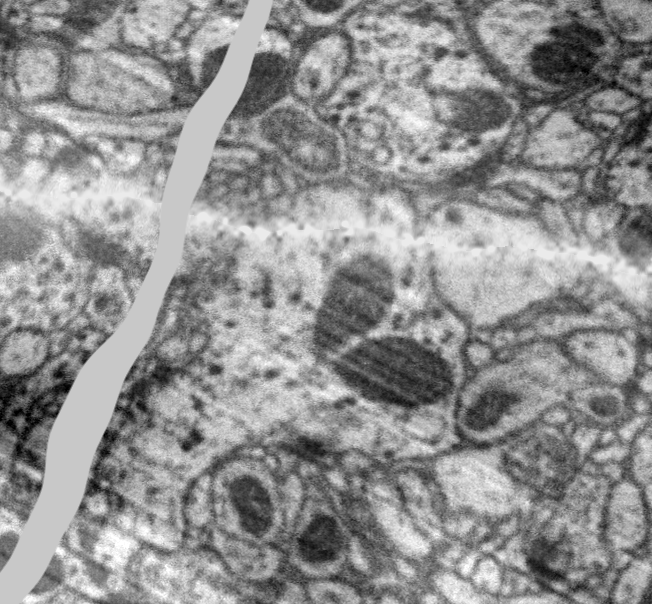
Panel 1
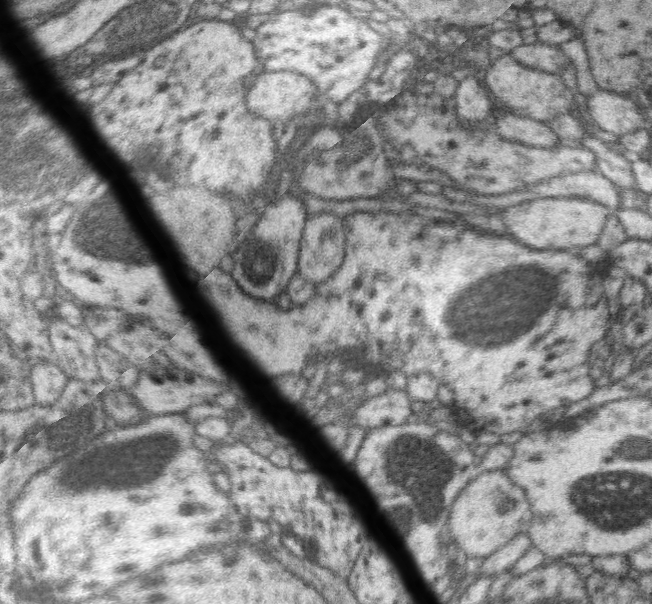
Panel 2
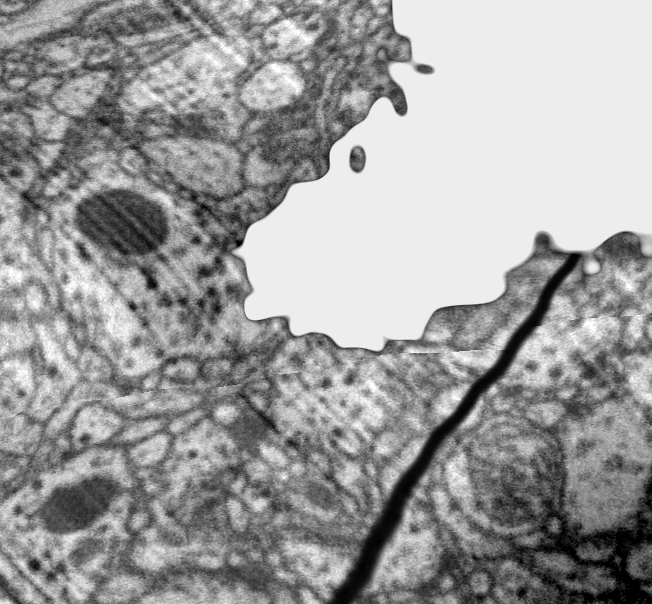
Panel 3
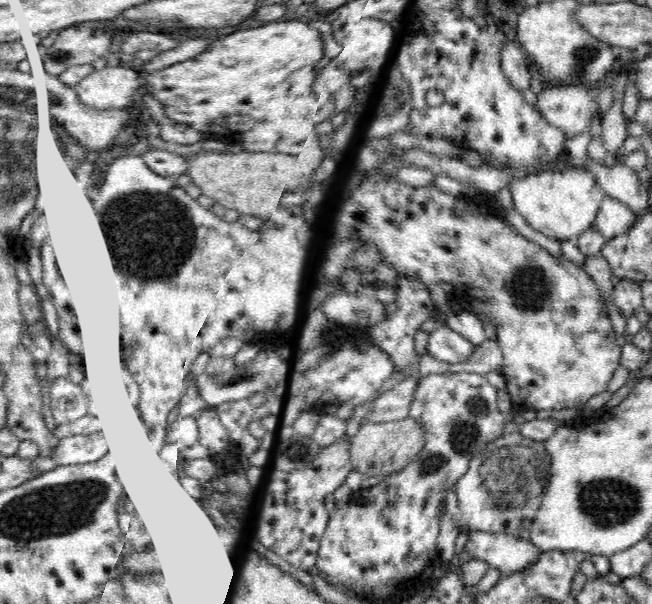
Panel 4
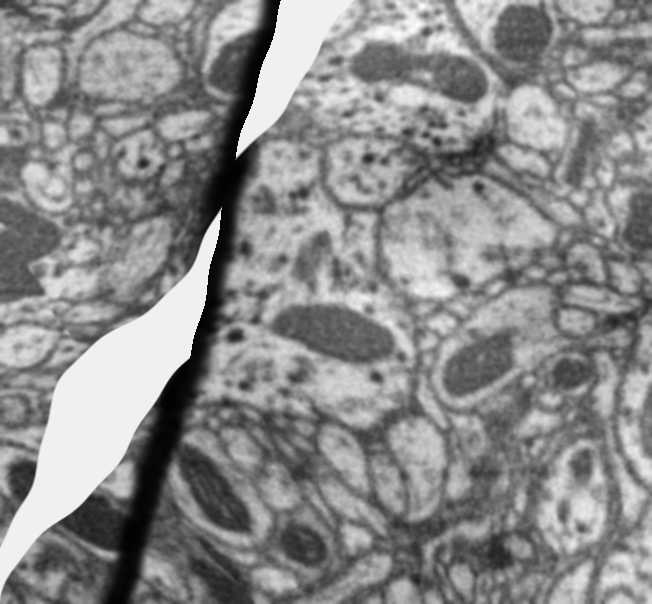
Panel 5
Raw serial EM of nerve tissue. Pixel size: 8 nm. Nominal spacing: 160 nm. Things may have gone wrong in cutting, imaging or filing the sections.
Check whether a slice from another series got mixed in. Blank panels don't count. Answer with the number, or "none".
none

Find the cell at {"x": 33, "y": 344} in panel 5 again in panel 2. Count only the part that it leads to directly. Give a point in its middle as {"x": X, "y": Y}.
{"x": 166, "y": 393}

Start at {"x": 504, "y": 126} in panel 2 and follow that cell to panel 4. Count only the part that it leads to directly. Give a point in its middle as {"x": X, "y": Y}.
{"x": 569, "y": 109}

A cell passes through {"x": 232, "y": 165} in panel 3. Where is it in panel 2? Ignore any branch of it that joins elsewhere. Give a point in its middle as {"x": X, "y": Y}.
{"x": 195, "y": 230}

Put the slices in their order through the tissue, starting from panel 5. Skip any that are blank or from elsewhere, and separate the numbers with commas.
5, 1, 3, 4, 2

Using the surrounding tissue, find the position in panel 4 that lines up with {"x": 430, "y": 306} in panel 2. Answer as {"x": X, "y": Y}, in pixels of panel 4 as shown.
{"x": 470, "y": 282}

